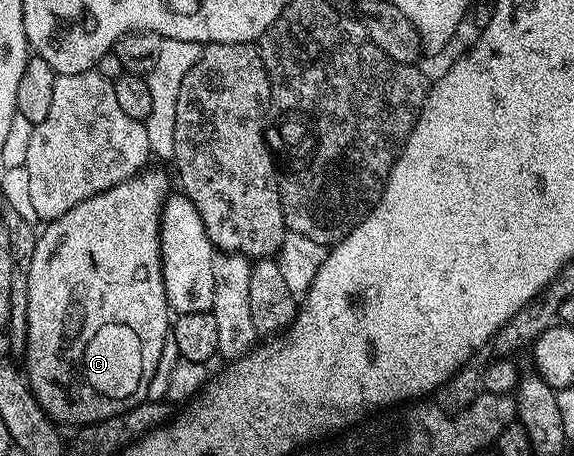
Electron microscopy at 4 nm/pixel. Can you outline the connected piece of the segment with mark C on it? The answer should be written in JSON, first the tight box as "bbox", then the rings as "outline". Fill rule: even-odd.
{"bbox":[24,166,172,426],"outline":[[[150,166],[137,176],[131,176],[130,179],[72,206],[68,214],[60,214],[60,218],[49,221],[43,227],[46,229],[38,232],[36,254],[32,254],[32,266],[28,270],[28,334],[24,349],[24,357],[26,356],[24,372],[28,377],[29,389],[34,393],[34,399],[51,420],[93,426],[100,420],[107,420],[118,416],[121,412],[127,412],[129,408],[137,408],[146,400],[148,382],[152,382],[152,374],[160,362],[160,354],[172,332],[172,313],[170,304],[166,301],[162,273],[162,206],[171,192],[169,178],[160,169]]]}

